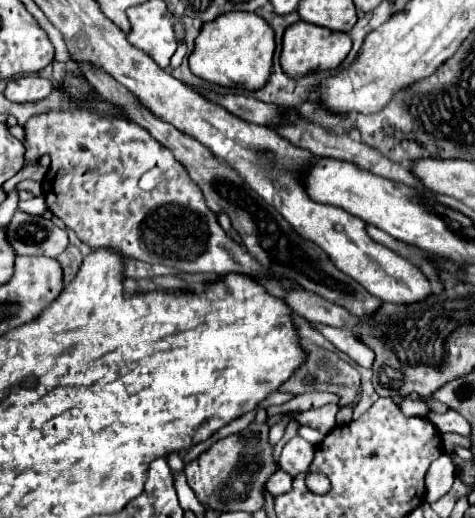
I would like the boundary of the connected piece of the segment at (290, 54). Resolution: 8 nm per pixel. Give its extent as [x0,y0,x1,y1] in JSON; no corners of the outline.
[280,22,350,78]

